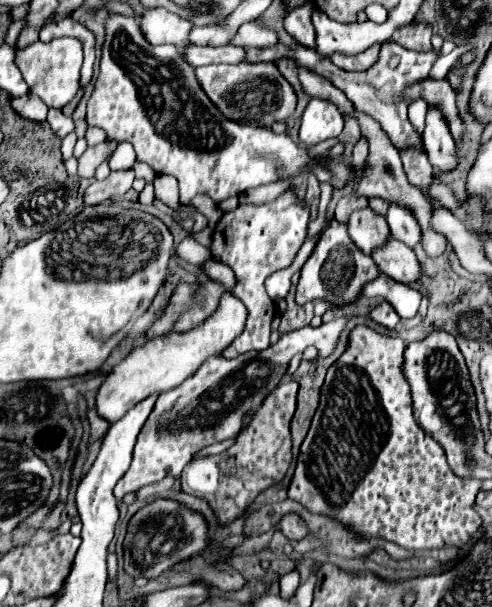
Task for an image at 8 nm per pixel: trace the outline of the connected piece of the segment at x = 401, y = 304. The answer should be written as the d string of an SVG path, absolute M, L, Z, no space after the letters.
M380 273L376 281L370 281L364 287L362 297L386 299L402 319L412 319L418 313L420 299L422 299L422 295L416 289L410 289L408 285L392 281L390 277L384 277L384 273Z

